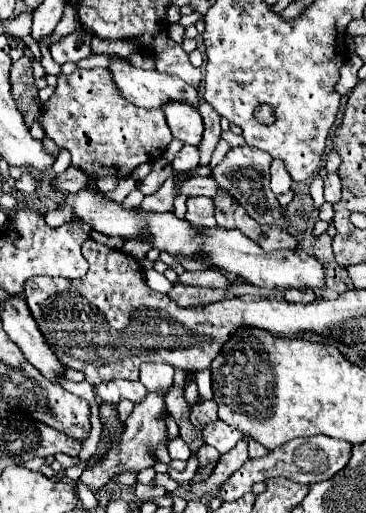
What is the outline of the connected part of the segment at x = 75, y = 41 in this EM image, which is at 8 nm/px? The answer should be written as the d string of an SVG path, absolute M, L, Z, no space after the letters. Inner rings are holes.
M78 27L74 33L64 37L62 41L50 45L52 59L58 65L62 65L66 61L78 63L80 59L86 59L90 55L90 39L92 39L92 33L88 33L88 29L84 29L84 27Z

